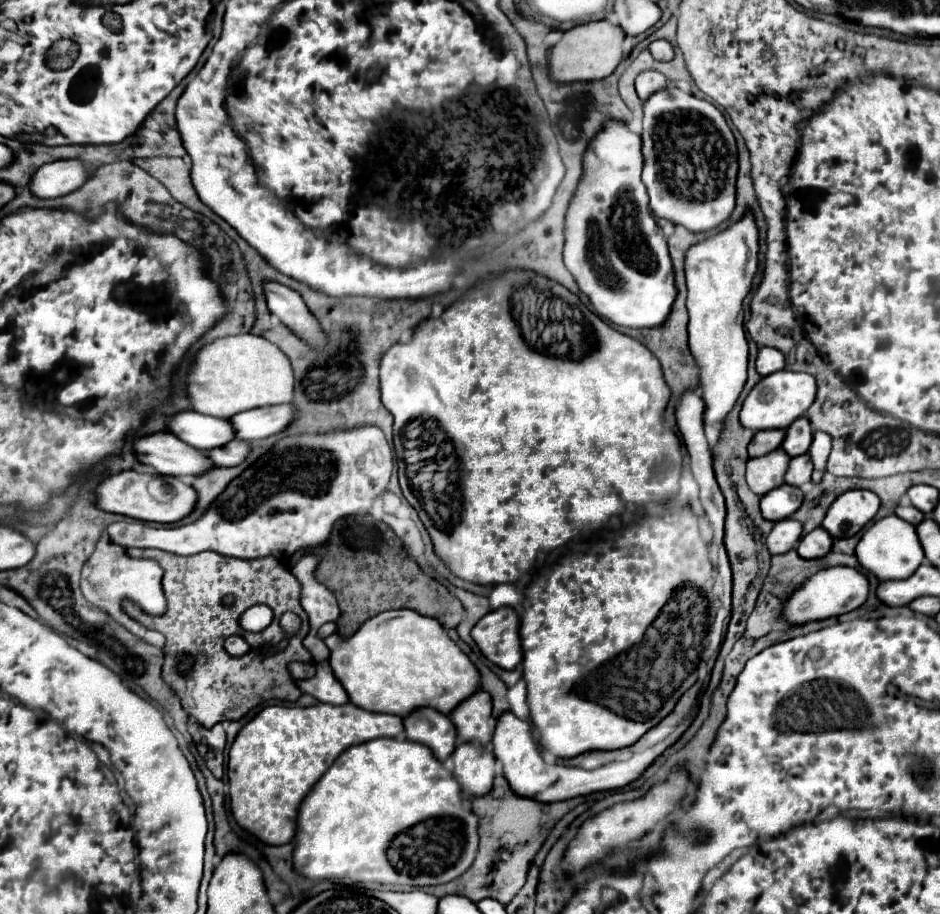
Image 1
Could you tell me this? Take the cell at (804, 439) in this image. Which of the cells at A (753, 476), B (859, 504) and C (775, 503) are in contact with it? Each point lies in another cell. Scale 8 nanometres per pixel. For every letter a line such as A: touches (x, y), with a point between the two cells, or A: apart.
A: touches (786, 451)
B: apart
C: apart

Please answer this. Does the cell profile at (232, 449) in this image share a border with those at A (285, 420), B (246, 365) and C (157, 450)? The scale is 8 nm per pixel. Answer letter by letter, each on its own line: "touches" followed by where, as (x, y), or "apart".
A: touches (244, 439)
B: apart
C: touches (210, 458)

